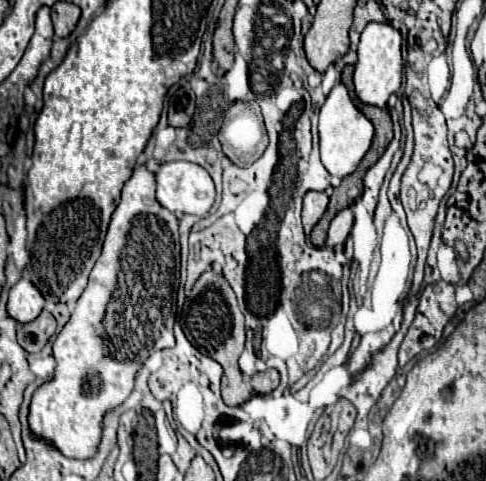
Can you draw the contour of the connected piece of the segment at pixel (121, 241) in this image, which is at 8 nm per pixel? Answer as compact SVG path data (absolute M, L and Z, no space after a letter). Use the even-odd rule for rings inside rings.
M135 168L133 176L127 180L121 202L113 212L107 238L103 244L103 252L97 264L91 270L89 284L81 298L77 300L77 308L73 310L69 322L57 334L53 342L53 356L57 360L55 376L51 382L37 388L29 408L29 424L37 436L53 442L65 456L71 458L87 458L95 454L101 436L103 412L107 408L115 408L125 402L125 398L133 390L133 380L137 370L143 366L149 356L155 340L161 334L161 328L173 328L175 308L177 308L177 288L179 288L179 230L175 214L167 212L155 200L155 176L145 168ZM107 314L115 320L121 314L121 342L113 342L111 328L115 324L107 324Z

